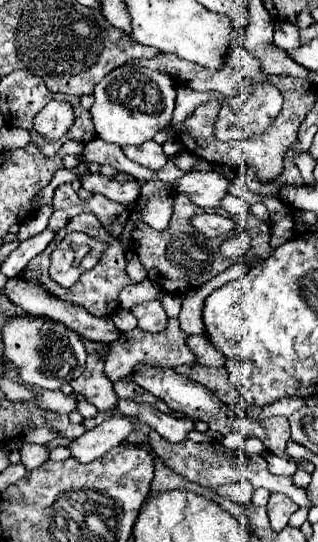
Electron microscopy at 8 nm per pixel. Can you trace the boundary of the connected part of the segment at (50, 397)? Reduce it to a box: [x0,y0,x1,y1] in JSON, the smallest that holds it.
[34,388,76,414]

